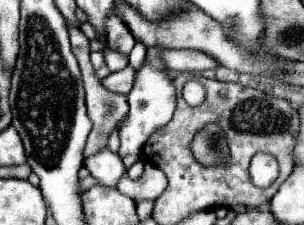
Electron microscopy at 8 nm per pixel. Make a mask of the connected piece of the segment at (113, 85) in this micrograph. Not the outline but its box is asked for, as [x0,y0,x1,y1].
[103,66,135,94]

